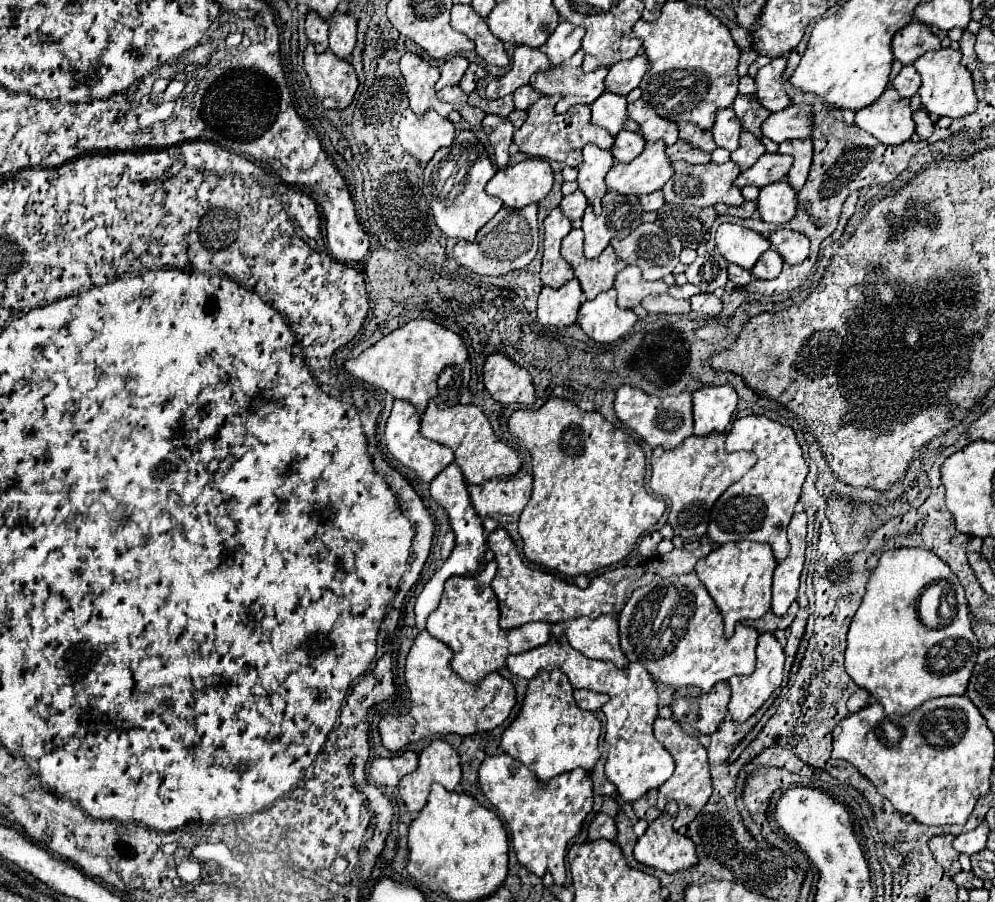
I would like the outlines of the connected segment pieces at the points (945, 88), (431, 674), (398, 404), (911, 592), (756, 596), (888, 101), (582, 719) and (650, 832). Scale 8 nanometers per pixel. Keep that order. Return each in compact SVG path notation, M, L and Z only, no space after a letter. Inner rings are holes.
M942 48L938 52L926 52L914 62L916 72L922 76L922 86L920 86L920 96L922 104L928 110L928 114L940 118L940 116L950 116L950 118L962 118L968 116L976 110L976 94L972 88L972 76L966 66L960 64L962 52L952 50L952 48Z
M426 630L418 634L406 660L406 684L410 690L412 708L408 714L388 714L380 720L382 744L390 752L400 752L412 742L434 738L440 734L472 736L478 732L494 730L510 716L516 704L516 692L512 682L502 678L498 672L492 672L482 682L468 684L450 668L452 654L454 652L450 652L446 644L432 638Z
M394 400L394 408L386 422L386 444L390 454L402 462L406 468L414 470L424 482L432 482L450 462L454 462L454 452L438 442L432 442L420 434L420 414L406 400Z
M892 548L886 550L878 566L874 568L862 604L850 624L848 630L848 646L846 646L846 672L860 688L868 690L878 704L884 706L886 714L908 714L926 700L938 696L964 694L970 674L976 666L978 640L970 626L970 610L964 596L964 588L958 584L952 570L930 550L926 548ZM930 584L944 586L938 616L942 620L940 628L928 628L918 618L918 598L922 590Z
M730 542L712 550L706 558L698 560L696 574L706 586L708 594L722 612L726 636L734 634L734 624L748 618L762 618L770 610L772 594L772 574L776 568L776 558L770 544L758 542Z
M886 88L886 92L874 104L858 110L856 126L868 134L874 134L882 144L892 146L910 140L916 130L910 100L902 98L894 88Z
M542 670L528 682L524 706L518 718L506 728L502 748L508 756L520 760L528 770L532 770L538 780L548 782L550 778L574 768L592 770L600 758L598 736L600 720L592 712L578 708L568 678L560 670Z
M666 812L648 826L642 838L638 838L634 858L640 864L664 870L668 874L690 868L698 862L694 842L672 828Z

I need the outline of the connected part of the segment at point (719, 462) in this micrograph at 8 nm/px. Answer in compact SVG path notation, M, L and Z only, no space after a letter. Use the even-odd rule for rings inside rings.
M712 432L710 436L690 436L670 452L660 446L654 448L650 488L656 496L668 500L668 522L674 528L674 534L684 540L700 538L706 534L708 516L714 502L728 486L738 482L756 464L756 454L728 452L724 440L726 434Z

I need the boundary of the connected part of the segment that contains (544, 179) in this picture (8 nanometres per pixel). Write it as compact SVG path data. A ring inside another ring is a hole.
M530 158L514 166L500 168L488 182L486 192L500 198L504 206L522 208L540 202L552 188L554 174L546 160Z

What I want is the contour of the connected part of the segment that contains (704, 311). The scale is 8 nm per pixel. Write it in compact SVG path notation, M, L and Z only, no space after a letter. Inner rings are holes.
M696 294L690 298L692 310L700 316L716 316L722 310L722 302L716 294Z

